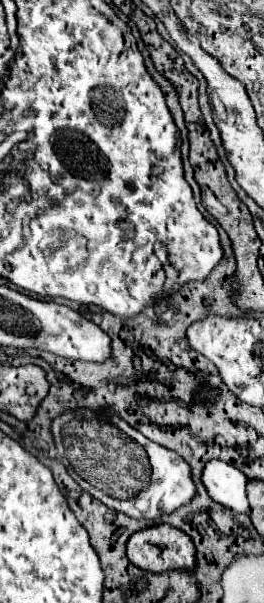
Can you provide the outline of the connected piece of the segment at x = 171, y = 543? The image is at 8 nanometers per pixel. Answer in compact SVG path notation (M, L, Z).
M155 524L135 532L127 540L127 558L149 572L165 572L171 568L191 570L195 566L191 538L169 524Z

